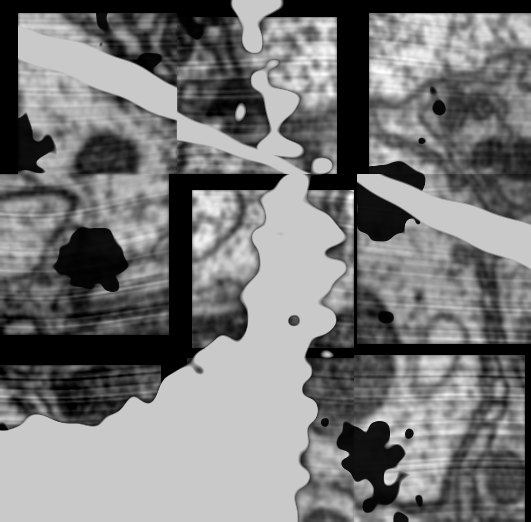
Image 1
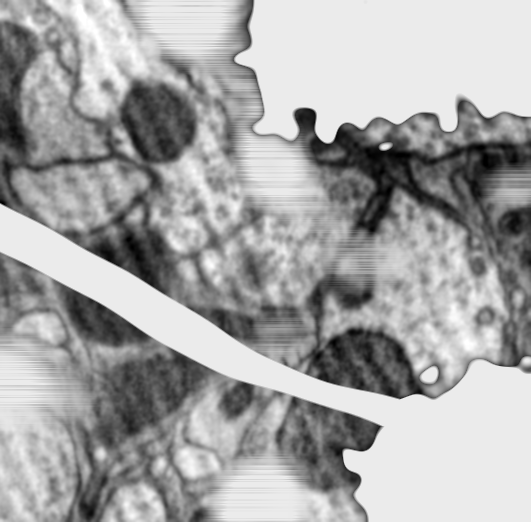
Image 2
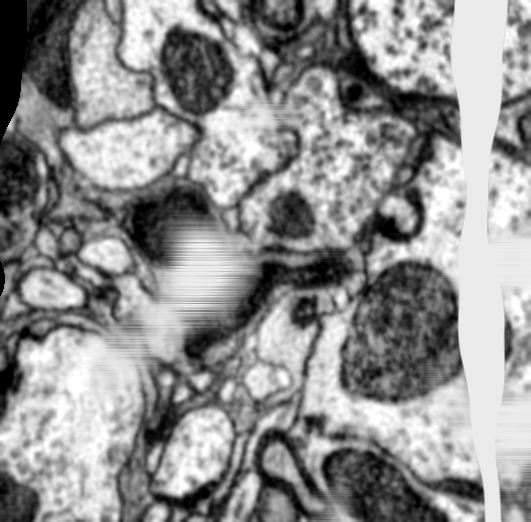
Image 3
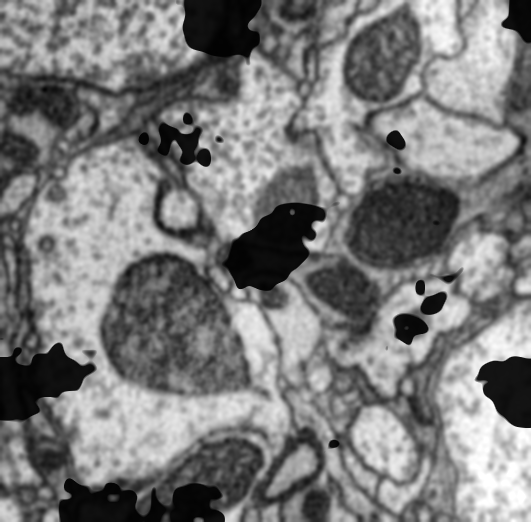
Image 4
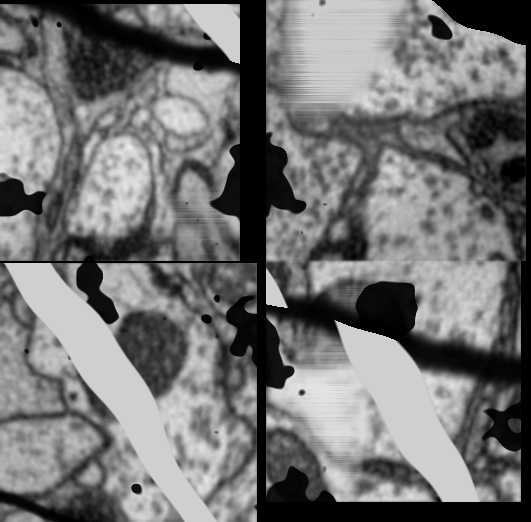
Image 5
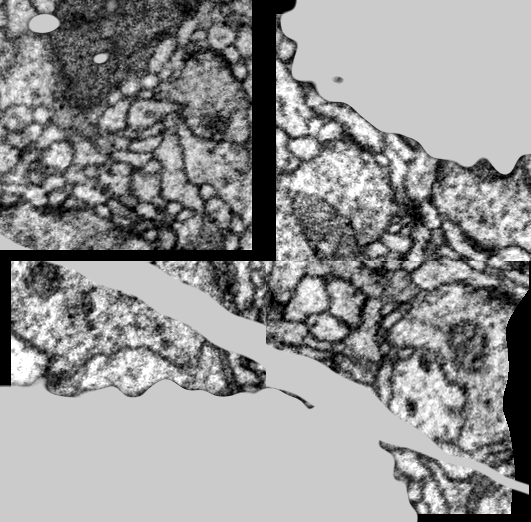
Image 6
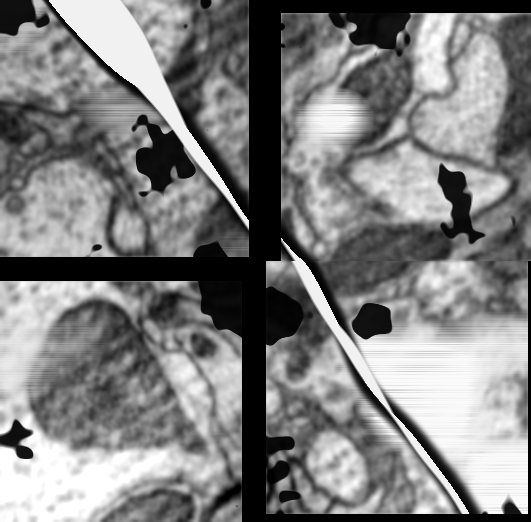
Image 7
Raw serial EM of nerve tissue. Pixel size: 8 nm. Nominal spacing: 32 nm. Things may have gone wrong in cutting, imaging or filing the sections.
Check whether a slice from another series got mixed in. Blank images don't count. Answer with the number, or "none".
6

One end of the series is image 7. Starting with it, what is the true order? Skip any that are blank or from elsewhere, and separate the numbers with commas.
7, 4, 3, 2, 5, 1

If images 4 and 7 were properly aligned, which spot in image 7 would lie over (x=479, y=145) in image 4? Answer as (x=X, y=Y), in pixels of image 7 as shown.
(x=471, y=186)

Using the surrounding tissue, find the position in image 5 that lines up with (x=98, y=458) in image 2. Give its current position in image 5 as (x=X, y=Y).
(x=79, y=115)

